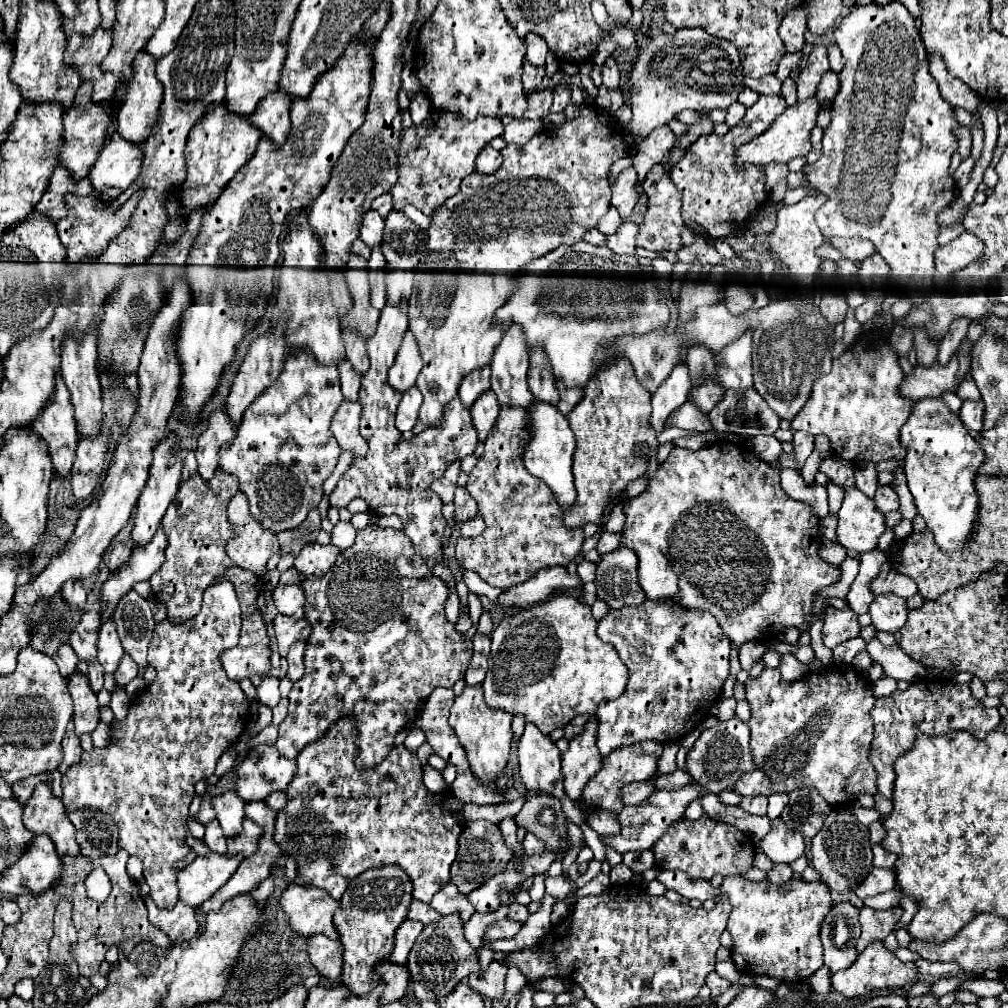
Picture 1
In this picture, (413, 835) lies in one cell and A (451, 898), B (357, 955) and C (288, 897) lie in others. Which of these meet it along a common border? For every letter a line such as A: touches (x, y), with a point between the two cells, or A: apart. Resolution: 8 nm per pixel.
A: touches (439, 890)
B: touches (389, 864)
C: touches (319, 887)

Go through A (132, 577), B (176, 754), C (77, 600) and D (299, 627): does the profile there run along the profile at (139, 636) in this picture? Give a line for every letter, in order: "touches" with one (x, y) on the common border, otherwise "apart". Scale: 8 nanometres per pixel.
A: touches (118, 601)
B: touches (147, 651)
C: apart
D: apart

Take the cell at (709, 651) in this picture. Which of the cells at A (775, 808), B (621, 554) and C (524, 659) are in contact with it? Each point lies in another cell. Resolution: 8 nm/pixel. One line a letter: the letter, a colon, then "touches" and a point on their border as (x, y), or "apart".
A: apart
B: touches (628, 605)
C: touches (620, 660)

